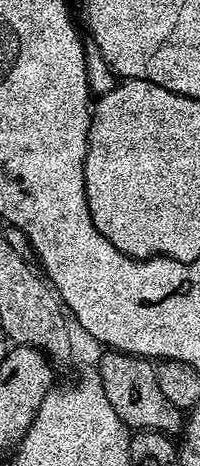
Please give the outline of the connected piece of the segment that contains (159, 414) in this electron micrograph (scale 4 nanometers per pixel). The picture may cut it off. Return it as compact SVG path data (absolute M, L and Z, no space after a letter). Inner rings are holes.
M107 349L106 355L96 363L100 380L104 384L103 397L116 408L116 416L128 428L135 431L161 430L163 434L178 436L184 430L184 414L176 404L164 396L157 379L156 366L149 358L137 358L119 350Z

